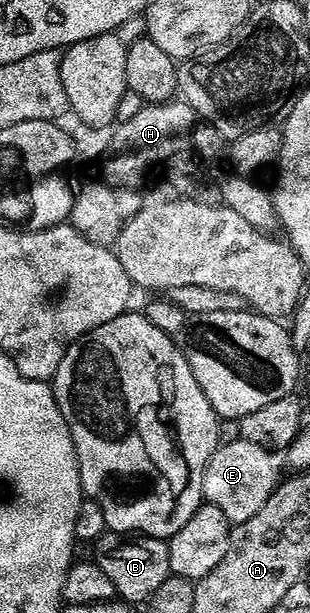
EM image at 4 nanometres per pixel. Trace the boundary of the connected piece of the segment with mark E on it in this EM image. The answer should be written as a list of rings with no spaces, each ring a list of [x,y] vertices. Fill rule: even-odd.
[[[245,439],[220,443],[210,457],[202,477],[203,502],[214,505],[226,513],[229,524],[250,521],[262,505],[266,505],[266,497],[276,488],[276,463],[273,452],[262,449],[262,445],[254,445]]]

